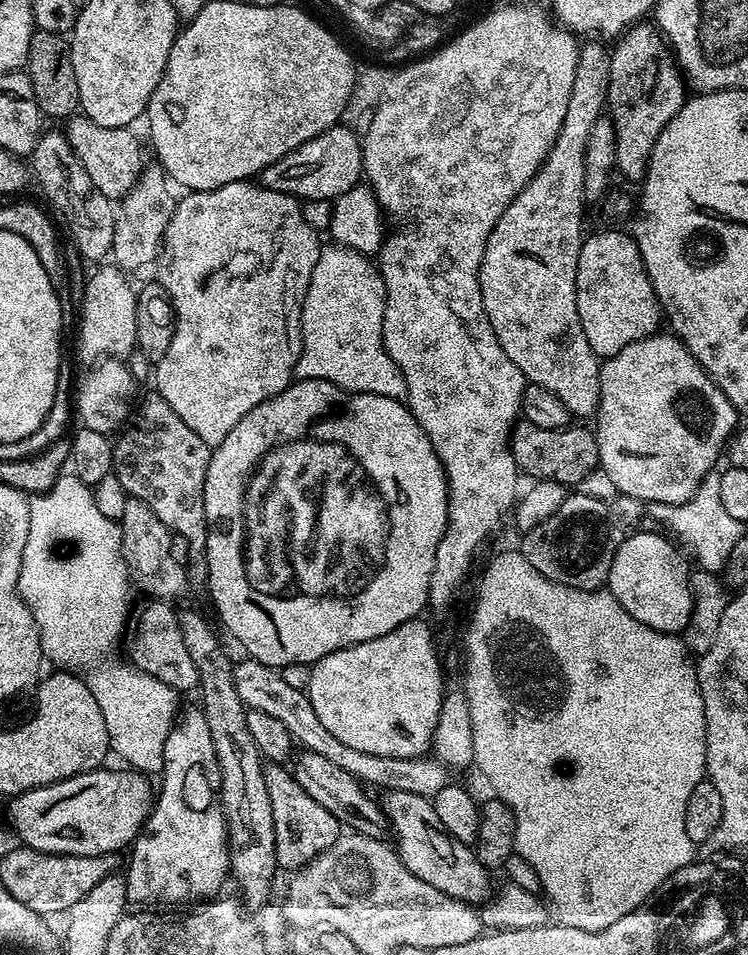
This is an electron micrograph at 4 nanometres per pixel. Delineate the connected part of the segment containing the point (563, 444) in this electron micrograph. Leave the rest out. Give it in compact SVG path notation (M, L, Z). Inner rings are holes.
M529 420L517 421L509 440L517 469L532 476L534 480L556 481L567 488L577 487L582 478L597 471L600 463L600 451L597 448L595 433L588 427L569 426L558 430L542 430Z

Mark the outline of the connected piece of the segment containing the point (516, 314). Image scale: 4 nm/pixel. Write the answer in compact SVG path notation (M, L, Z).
M584 42L580 44L578 67L574 70L574 87L570 89L570 102L566 106L566 118L562 118L562 126L558 130L558 138L554 142L552 149L548 151L548 157L540 164L539 170L533 174L530 182L526 182L524 189L512 199L512 204L506 206L506 210L502 214L502 218L498 218L494 230L490 230L490 238L486 242L484 253L482 254L482 262L480 263L480 293L484 303L484 313L494 330L494 334L498 338L498 342L502 346L502 350L506 350L506 358L510 358L510 362L514 362L514 366L518 366L518 370L522 370L522 374L528 384L542 386L546 390L550 390L550 394L558 397L573 417L588 416L588 418L595 417L600 407L600 366L602 360L591 349L590 342L587 341L586 333L582 328L582 322L579 320L575 284L576 275L578 274L580 245L582 237L586 232L584 230L584 196L586 197L584 159L588 149L590 130L595 126L596 121L601 119L602 113L605 111L608 103L608 87L610 86L610 52L607 47L604 49L600 44L603 43Z

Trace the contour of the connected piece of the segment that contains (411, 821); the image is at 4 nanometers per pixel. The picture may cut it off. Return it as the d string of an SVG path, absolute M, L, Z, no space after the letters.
M385 791L382 807L388 815L396 853L414 878L422 878L422 882L434 886L434 890L442 890L442 894L473 906L483 905L493 895L489 869L484 867L469 845L458 842L445 832L442 822L438 822L438 814L434 814L429 797Z

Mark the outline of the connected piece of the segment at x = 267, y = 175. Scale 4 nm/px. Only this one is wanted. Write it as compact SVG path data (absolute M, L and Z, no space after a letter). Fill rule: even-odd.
M344 127L328 128L322 134L310 138L310 142L302 142L302 146L290 150L290 154L262 169L258 177L259 183L265 188L285 192L301 201L337 200L342 194L346 194L346 190L361 183L364 170L361 137Z

